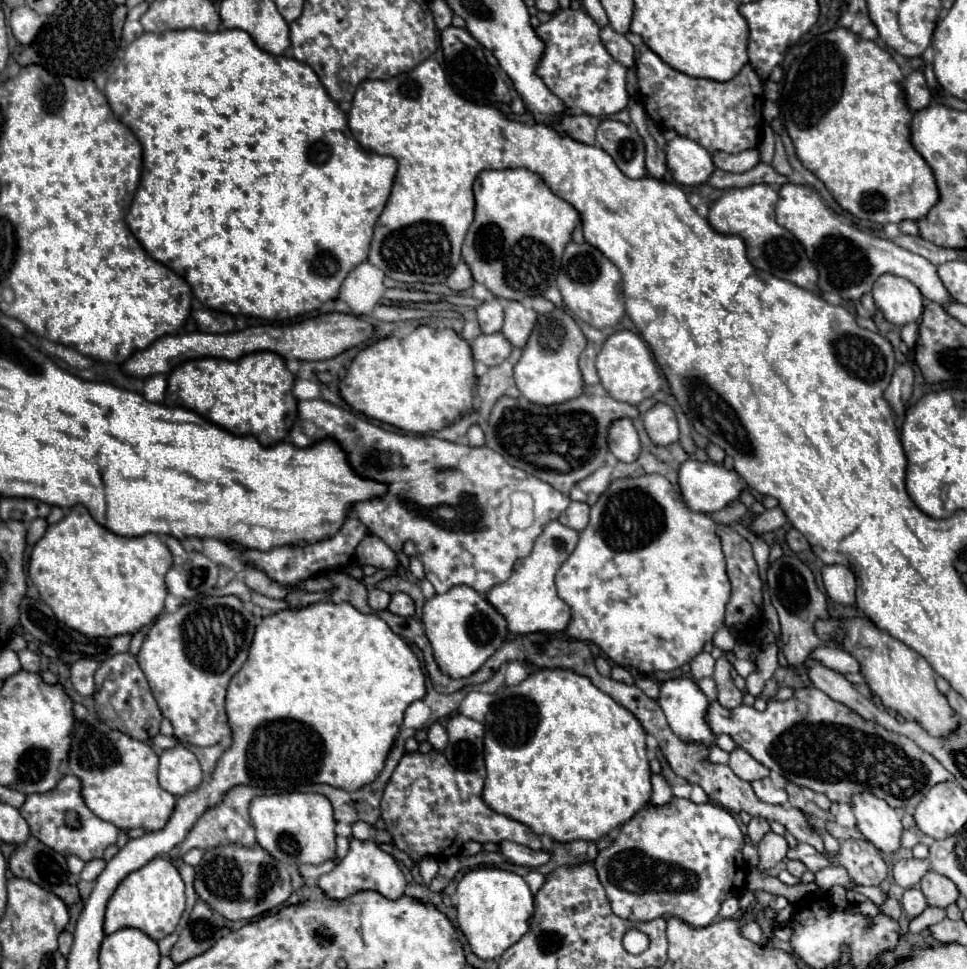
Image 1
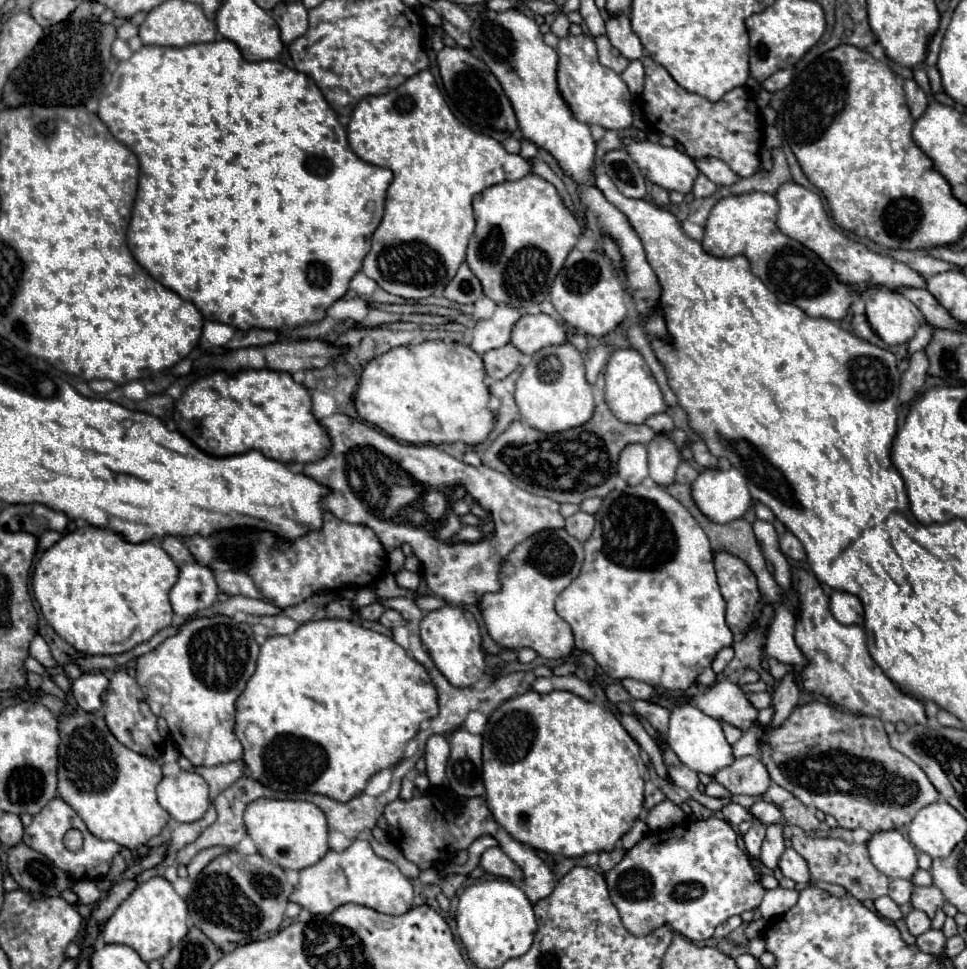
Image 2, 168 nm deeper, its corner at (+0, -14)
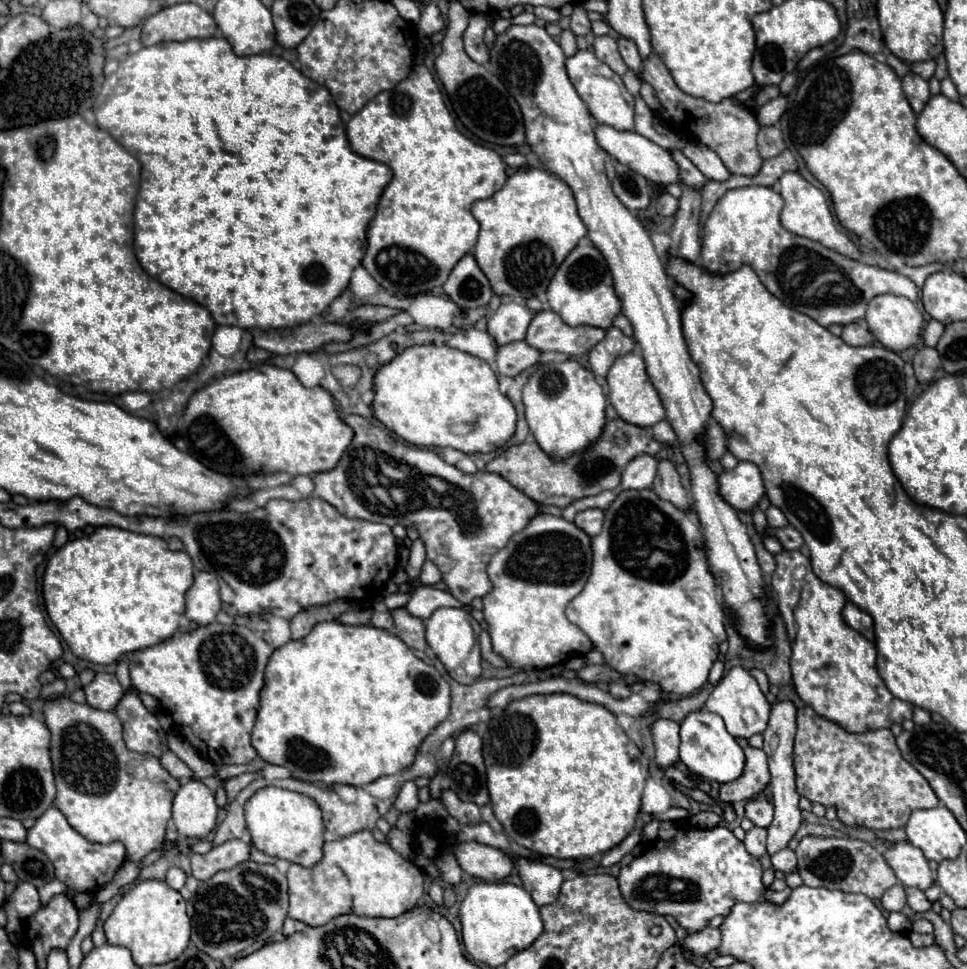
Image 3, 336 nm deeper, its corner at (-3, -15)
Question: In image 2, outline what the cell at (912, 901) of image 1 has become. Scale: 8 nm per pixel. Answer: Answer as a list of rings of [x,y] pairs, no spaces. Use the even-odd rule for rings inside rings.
[[[914,909],[914,911],[906,917],[906,925],[908,925],[910,933],[916,937],[916,935],[920,935],[920,933],[924,933],[924,931],[930,929],[930,919],[928,919],[928,915],[924,915],[922,911],[916,911],[916,909]]]

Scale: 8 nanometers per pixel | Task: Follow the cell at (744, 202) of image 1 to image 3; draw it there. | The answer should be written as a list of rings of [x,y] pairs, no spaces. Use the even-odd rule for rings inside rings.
[[[747,186],[727,192],[705,222],[701,266],[709,272],[727,274],[747,264],[785,306],[811,316],[825,328],[863,318],[869,300],[879,294],[905,296],[911,302],[919,300],[919,288],[907,276],[859,260],[847,260],[819,242],[787,232],[779,222],[781,210],[783,198],[773,188]]]

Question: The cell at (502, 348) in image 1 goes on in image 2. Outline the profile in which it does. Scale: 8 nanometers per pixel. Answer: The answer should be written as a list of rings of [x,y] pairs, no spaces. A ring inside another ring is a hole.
[[[508,343],[504,347],[498,347],[498,349],[484,353],[482,359],[484,359],[484,367],[486,367],[488,377],[498,381],[518,369],[518,365],[522,361],[522,353],[512,343]]]

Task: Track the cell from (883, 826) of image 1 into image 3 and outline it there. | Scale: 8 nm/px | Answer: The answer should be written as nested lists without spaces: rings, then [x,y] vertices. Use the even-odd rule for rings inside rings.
[[[895,842],[887,846],[885,860],[903,886],[915,886],[919,890],[925,890],[933,884],[931,870],[923,852],[911,842]]]

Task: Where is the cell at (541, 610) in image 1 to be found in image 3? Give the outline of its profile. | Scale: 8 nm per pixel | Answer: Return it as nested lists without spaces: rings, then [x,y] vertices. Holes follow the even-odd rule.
[[[537,514],[525,530],[517,532],[507,548],[499,550],[489,566],[489,580],[493,582],[493,590],[483,596],[483,614],[489,624],[489,636],[493,642],[493,650],[505,658],[515,668],[549,668],[555,664],[563,664],[571,658],[583,656],[593,648],[587,634],[571,624],[565,618],[567,604],[583,590],[591,570],[591,538],[579,530],[573,522],[567,522],[559,516]]]

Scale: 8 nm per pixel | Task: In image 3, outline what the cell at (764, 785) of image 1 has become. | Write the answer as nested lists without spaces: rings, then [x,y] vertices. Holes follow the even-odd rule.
[[[749,800],[747,806],[745,806],[745,816],[755,824],[755,826],[761,826],[761,828],[767,828],[773,820],[773,804],[767,802],[767,800]]]

